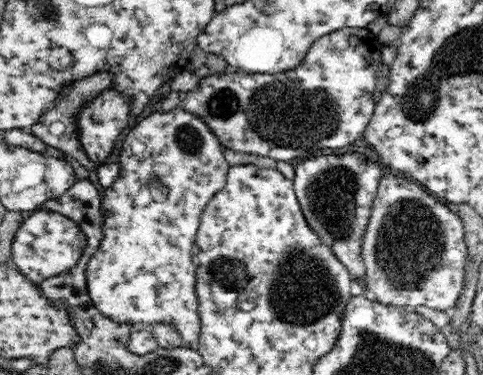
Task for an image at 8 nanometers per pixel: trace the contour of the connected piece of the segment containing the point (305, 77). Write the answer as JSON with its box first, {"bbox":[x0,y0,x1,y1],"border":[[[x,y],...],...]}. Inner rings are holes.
{"bbox":[150,28,384,161],"border":[[[342,28],[315,40],[302,62],[283,73],[248,74],[237,70],[235,73],[214,73],[200,79],[196,92],[180,94],[171,91],[161,99],[150,99],[152,112],[166,112],[182,105],[184,109],[200,115],[220,139],[223,148],[262,155],[276,161],[306,160],[321,148],[344,148],[361,140],[365,128],[375,109],[374,94],[377,84],[376,72],[381,63],[380,49],[384,44],[373,32],[364,28]]]}

